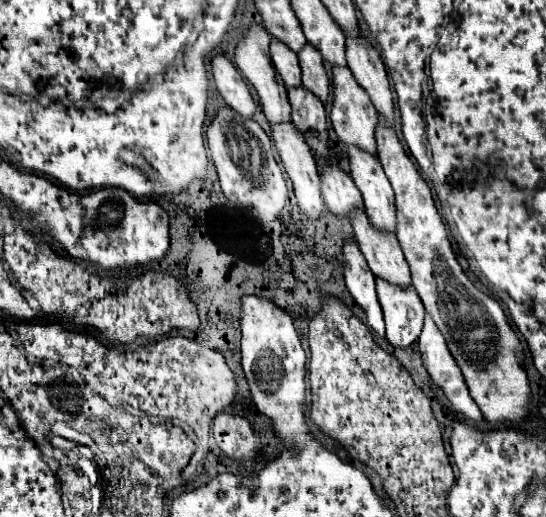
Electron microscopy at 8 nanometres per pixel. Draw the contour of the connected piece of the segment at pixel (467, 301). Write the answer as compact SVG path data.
M384 120L376 124L376 152L396 192L396 238L412 268L412 284L462 368L470 396L488 424L500 426L508 422L522 426L530 416L530 384L524 372L524 348L518 334L508 324L502 306L492 296L480 292L464 274L426 180L404 152L394 128L384 124Z

